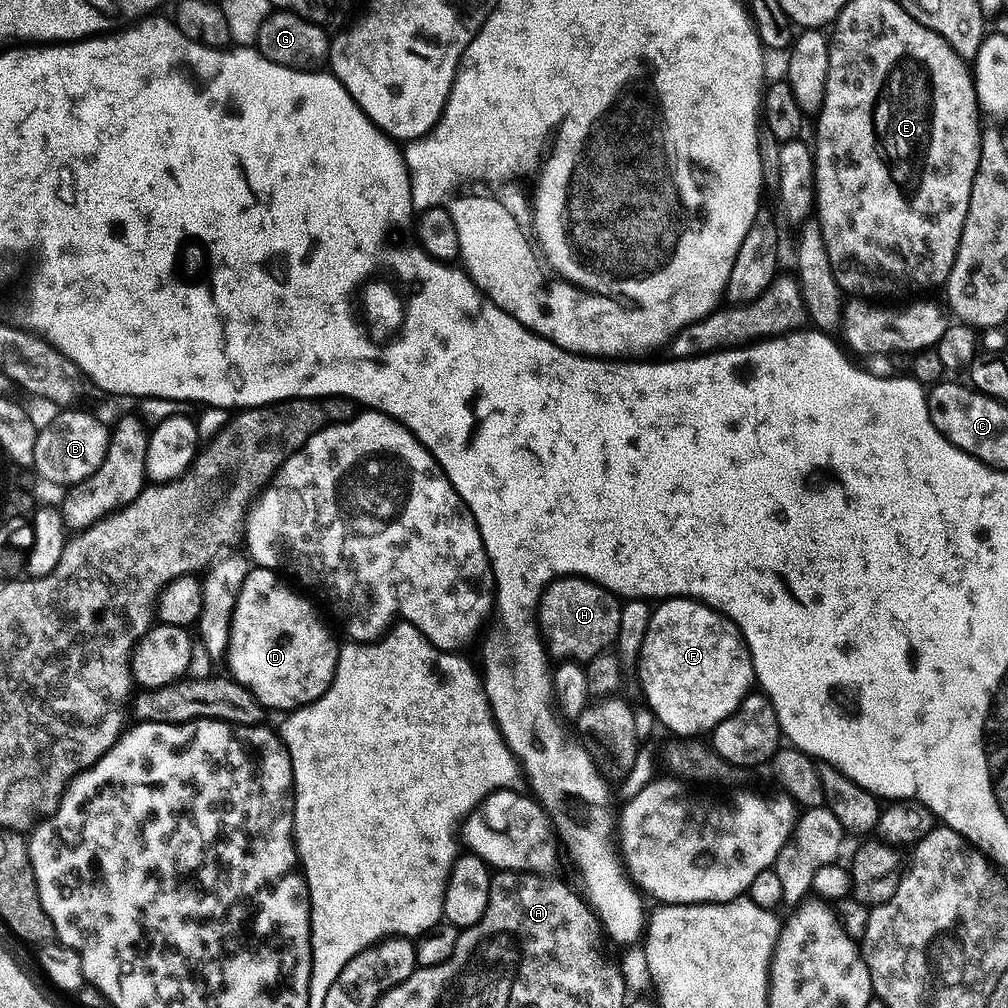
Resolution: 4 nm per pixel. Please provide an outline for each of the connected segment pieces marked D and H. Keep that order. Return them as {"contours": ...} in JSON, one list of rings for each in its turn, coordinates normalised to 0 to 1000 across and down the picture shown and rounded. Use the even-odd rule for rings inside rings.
{"contours":[[[[247,563],[226,630],[224,656],[229,674],[249,685],[266,704],[299,702],[319,692],[331,673],[337,648],[335,635],[313,612],[313,601],[285,578],[279,568],[268,563]]],[[[558,571],[548,576],[531,604],[541,644],[552,657],[582,657],[608,642],[615,620],[616,596],[596,579],[578,571]]]]}

